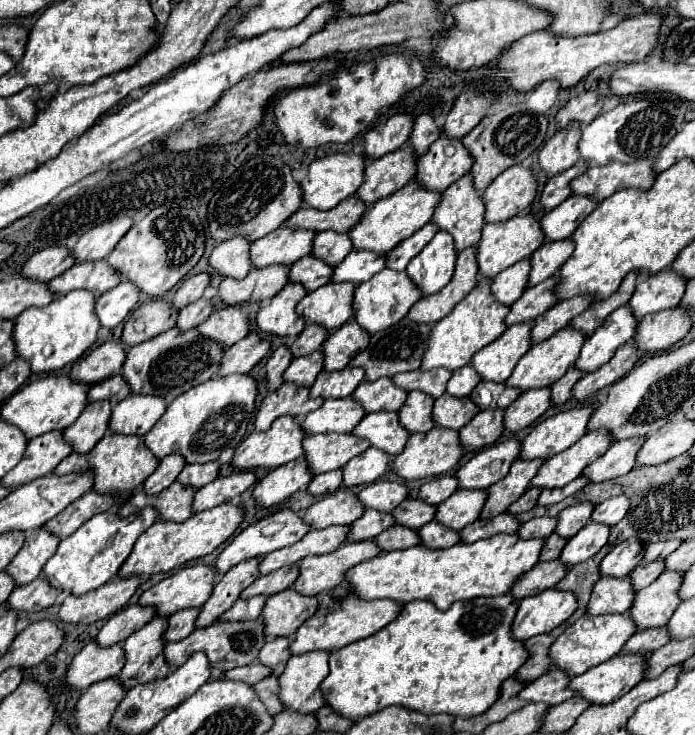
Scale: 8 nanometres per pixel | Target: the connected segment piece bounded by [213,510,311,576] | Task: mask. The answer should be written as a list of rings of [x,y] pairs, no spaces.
[[[279,510],[275,514],[271,514],[269,518],[263,518],[255,524],[251,524],[249,528],[245,528],[241,534],[237,534],[233,538],[233,542],[219,554],[217,562],[215,562],[215,574],[217,576],[223,576],[225,572],[229,572],[235,564],[243,562],[243,560],[249,560],[249,558],[263,558],[275,550],[281,550],[281,548],[287,548],[287,546],[293,546],[297,540],[301,540],[311,528],[303,522],[301,516],[297,516],[297,512],[293,510]]]

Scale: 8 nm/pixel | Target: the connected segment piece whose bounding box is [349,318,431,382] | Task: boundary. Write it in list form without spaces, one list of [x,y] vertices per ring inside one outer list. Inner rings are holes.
[[[403,318],[397,326],[391,326],[383,332],[377,332],[371,336],[369,346],[361,350],[351,362],[349,368],[359,366],[365,370],[365,380],[373,382],[379,380],[381,376],[395,376],[399,372],[411,372],[421,366],[421,354],[425,352],[427,346],[427,336],[429,336],[431,324],[415,324],[407,318]]]

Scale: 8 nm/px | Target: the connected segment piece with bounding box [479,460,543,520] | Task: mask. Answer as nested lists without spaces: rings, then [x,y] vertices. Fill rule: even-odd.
[[[515,460],[509,474],[501,482],[487,488],[487,500],[485,508],[479,514],[479,520],[495,518],[505,512],[527,490],[531,478],[537,474],[541,464],[543,460]]]

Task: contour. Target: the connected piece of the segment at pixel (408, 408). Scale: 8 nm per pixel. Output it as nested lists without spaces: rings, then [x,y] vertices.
[[[409,392],[405,406],[399,410],[399,424],[409,432],[409,434],[425,434],[431,430],[433,418],[431,418],[431,408],[433,408],[433,398],[423,394],[423,392]]]

